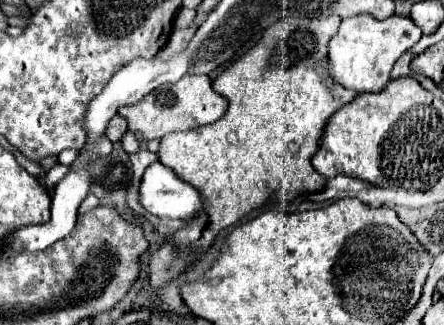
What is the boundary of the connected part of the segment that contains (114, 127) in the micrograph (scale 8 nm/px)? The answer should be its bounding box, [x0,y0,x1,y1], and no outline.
[106,116,126,142]

